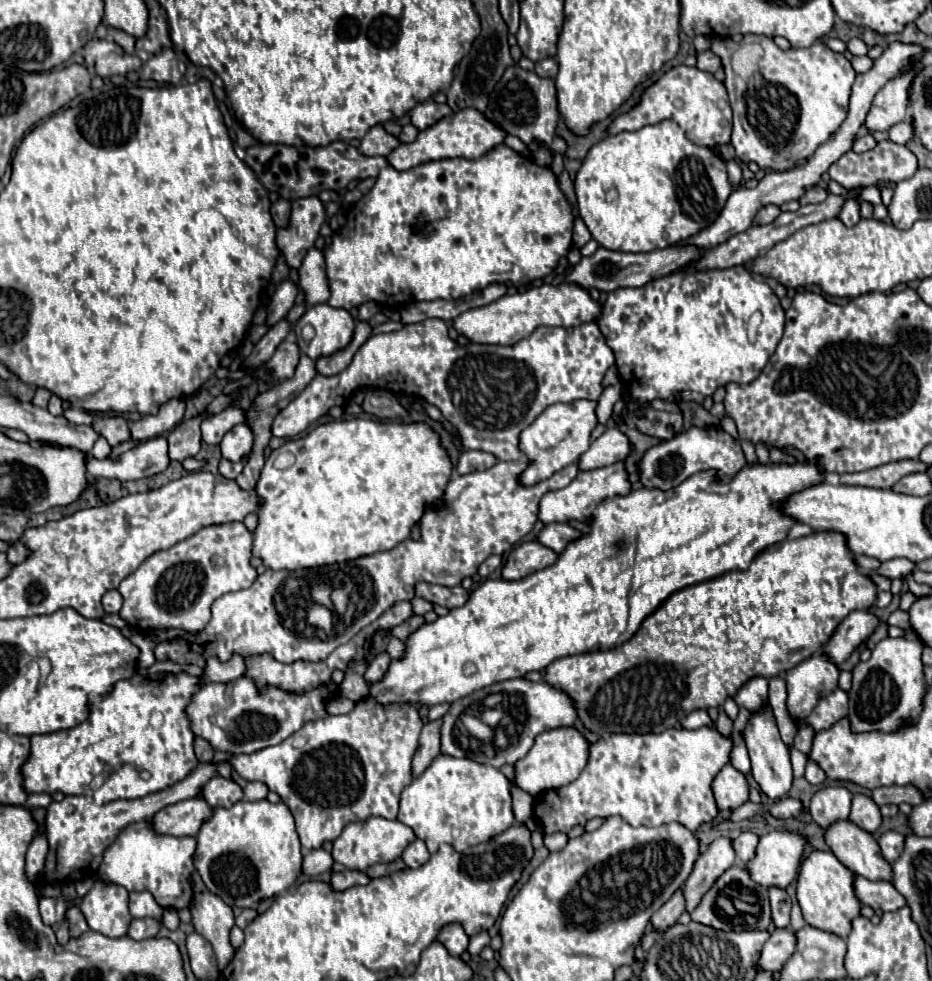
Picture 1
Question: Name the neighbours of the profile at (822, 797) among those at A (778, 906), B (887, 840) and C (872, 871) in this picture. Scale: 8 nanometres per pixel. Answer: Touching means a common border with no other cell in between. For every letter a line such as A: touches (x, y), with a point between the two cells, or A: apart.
A: apart
B: apart
C: touches (835, 823)

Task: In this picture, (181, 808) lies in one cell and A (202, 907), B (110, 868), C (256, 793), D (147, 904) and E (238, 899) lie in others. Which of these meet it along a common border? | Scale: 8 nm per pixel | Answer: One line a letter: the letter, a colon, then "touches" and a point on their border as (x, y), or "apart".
A: apart
B: touches (167, 834)
C: apart
D: apart
E: touches (203, 822)

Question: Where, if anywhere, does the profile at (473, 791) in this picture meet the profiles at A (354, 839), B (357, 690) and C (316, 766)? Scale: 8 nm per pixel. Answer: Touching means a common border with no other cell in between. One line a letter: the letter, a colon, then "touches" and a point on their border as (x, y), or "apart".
A: touches (408, 827)
B: apart
C: touches (400, 798)

